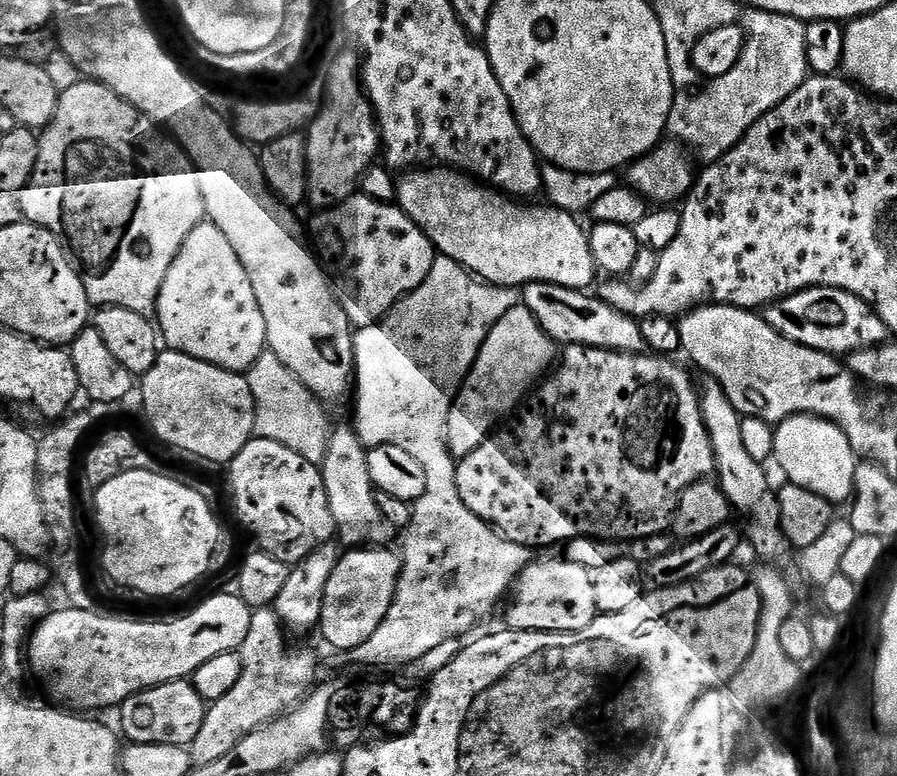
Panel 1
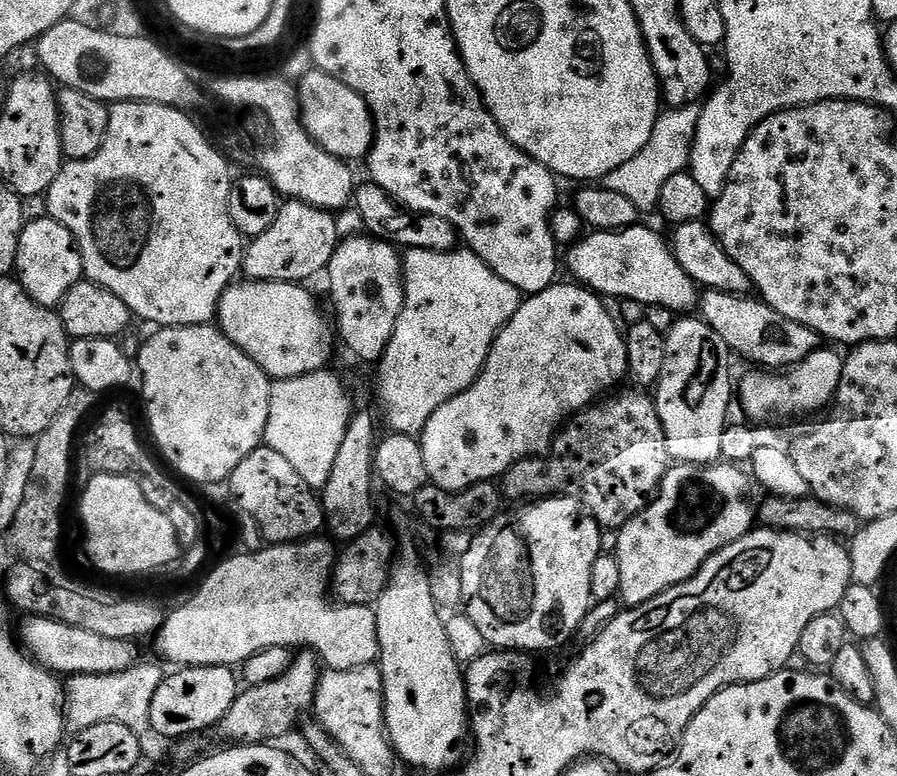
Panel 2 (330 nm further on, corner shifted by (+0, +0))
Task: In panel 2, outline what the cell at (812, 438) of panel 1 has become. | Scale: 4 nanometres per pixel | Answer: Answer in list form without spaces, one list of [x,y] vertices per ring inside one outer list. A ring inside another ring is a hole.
[[[821,346],[816,349],[815,352],[810,353],[809,356],[807,356],[802,363],[800,364],[794,364],[791,368],[787,370],[780,370],[780,371],[772,371],[772,370],[752,370],[752,373],[749,374],[748,377],[745,378],[744,381],[739,381],[738,384],[738,404],[740,400],[740,404],[742,407],[744,407],[744,412],[749,421],[757,422],[756,420],[788,420],[791,418],[791,416],[808,416],[811,414],[811,412],[816,412],[819,410],[819,408],[827,409],[829,405],[831,405],[832,401],[836,399],[836,391],[838,390],[838,382],[842,382],[842,370],[844,369],[844,356],[841,355],[841,353],[831,352],[836,351],[833,350],[831,347],[828,346]]]

